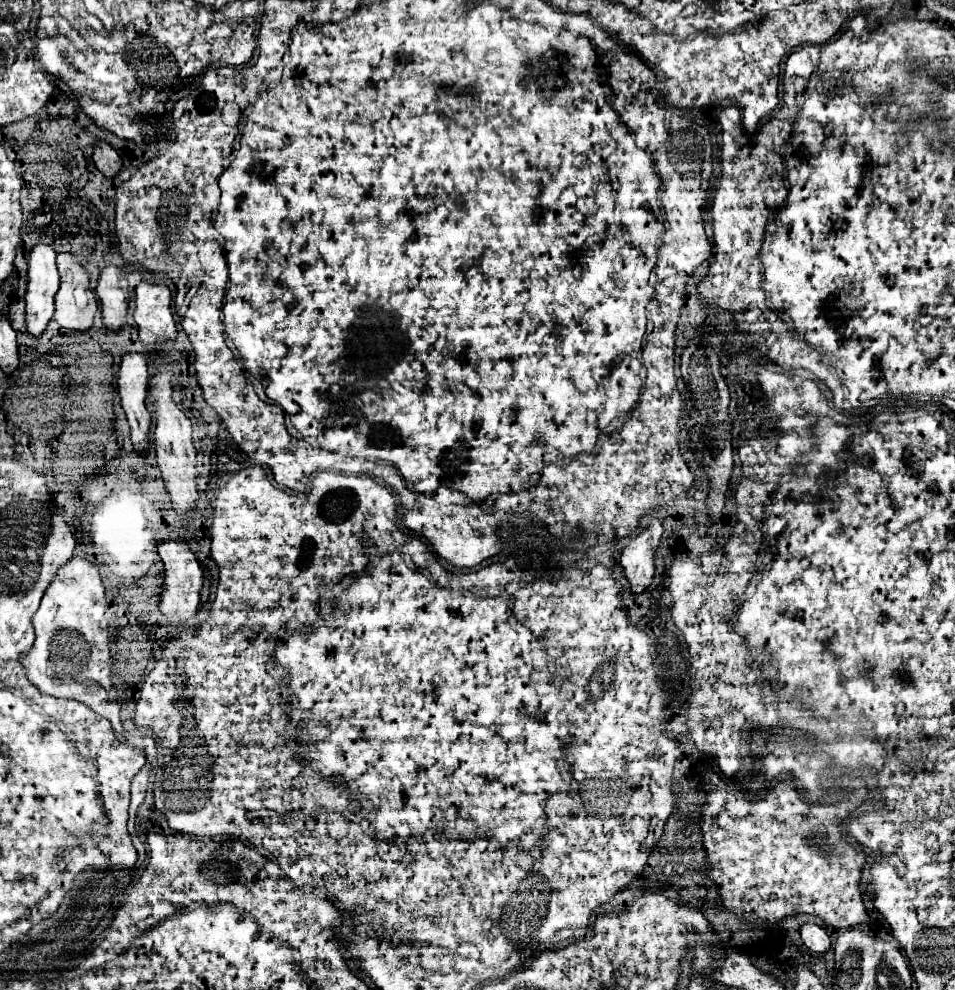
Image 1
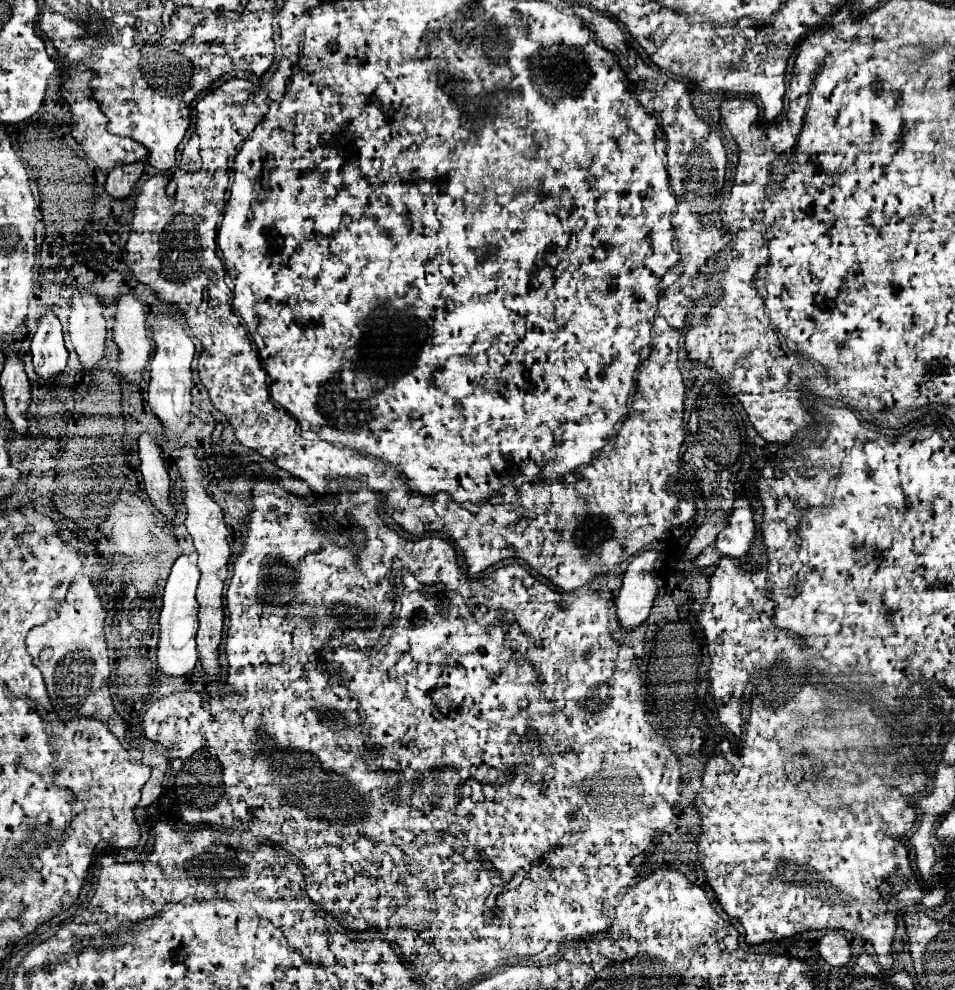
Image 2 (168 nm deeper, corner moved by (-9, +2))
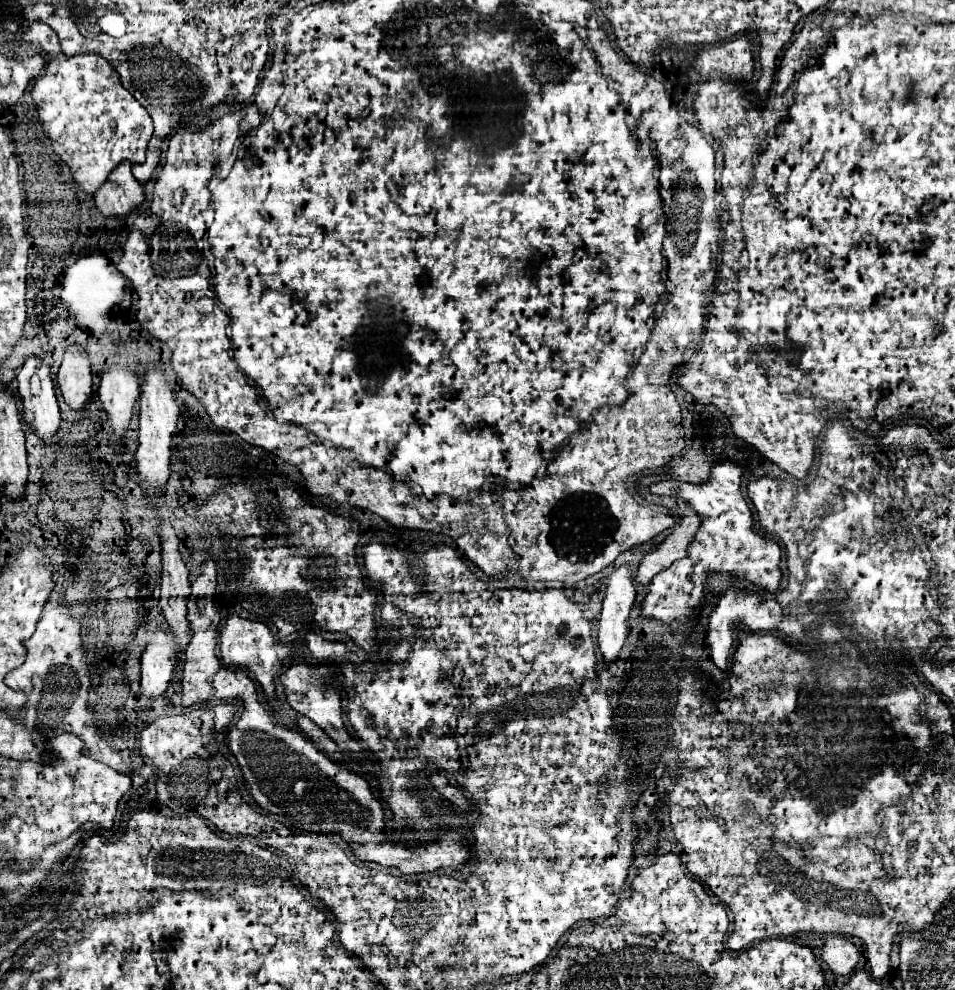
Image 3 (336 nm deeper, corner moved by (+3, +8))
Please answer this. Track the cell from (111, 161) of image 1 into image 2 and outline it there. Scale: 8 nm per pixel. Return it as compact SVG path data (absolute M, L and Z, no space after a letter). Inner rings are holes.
M132 162L132 164L124 164L124 166L114 166L108 172L108 180L106 180L106 192L114 198L126 198L132 190L132 186L136 184L136 180L142 176L144 172L144 162Z

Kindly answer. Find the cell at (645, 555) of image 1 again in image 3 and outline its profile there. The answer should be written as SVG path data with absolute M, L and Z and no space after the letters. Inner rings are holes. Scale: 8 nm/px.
M628 564L614 570L608 578L608 590L598 622L598 648L604 658L604 666L616 662L620 648L628 636L628 614L636 598L632 568Z

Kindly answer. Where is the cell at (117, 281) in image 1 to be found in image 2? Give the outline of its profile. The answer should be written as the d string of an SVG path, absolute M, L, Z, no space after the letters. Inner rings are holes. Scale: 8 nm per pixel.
M124 292L116 300L112 338L120 348L118 370L130 386L140 382L140 372L148 366L152 342L146 330L146 308L132 294Z

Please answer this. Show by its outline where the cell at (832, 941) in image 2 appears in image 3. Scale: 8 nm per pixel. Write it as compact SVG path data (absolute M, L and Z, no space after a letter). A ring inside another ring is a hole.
M832 936L822 948L822 960L834 974L852 974L860 964L860 952L844 936Z

